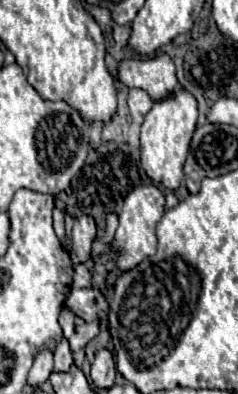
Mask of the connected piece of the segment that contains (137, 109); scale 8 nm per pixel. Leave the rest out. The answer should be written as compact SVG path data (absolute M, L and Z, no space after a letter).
M130 88L128 92L128 106L130 106L130 114L132 114L132 120L134 124L142 124L146 112L152 108L152 98L140 90L140 88Z

